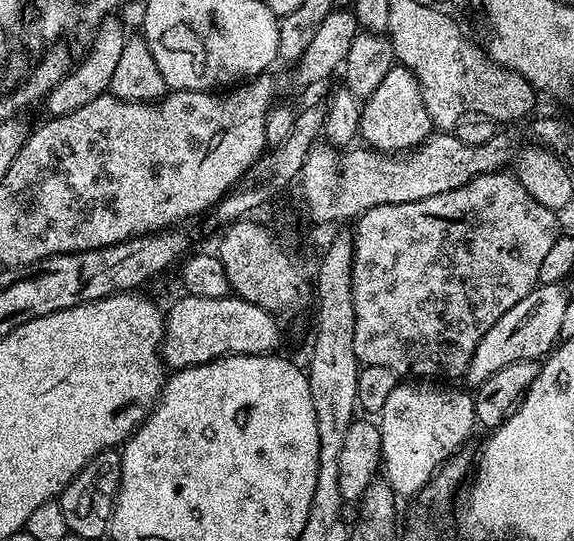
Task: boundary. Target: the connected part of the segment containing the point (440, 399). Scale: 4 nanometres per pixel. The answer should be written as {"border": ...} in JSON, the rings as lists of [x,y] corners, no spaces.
{"border":[[[427,380],[396,383],[377,424],[382,432],[381,462],[386,477],[397,481],[407,475],[407,488],[415,493],[422,491],[443,462],[464,447],[463,442],[477,426],[474,397],[468,391],[437,386]]]}

